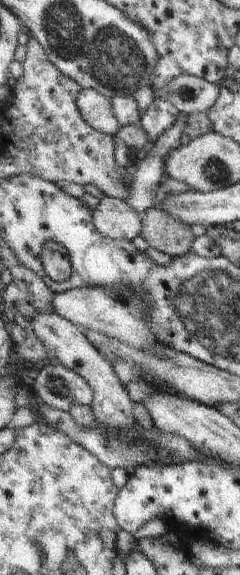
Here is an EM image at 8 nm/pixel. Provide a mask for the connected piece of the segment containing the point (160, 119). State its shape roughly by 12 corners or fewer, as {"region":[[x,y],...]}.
{"region":[[156,98],[141,119],[154,145],[178,125],[182,112],[173,102]]}

